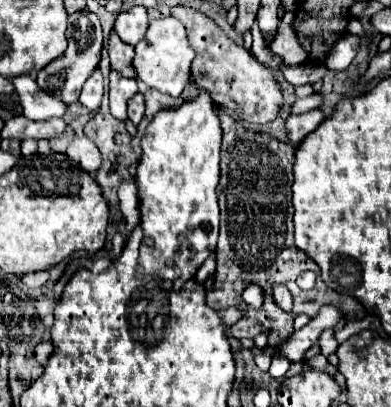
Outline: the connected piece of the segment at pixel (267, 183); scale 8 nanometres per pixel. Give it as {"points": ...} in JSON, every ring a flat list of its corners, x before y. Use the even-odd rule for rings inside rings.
{"points":[[217,108,223,128,221,144,221,182,219,182,219,208,221,208,221,230,217,244,217,272,215,286,207,290,207,302,213,308,235,306,243,310,243,318,229,328,229,336,255,338,261,330,271,330,269,346,285,340,293,332,293,320,299,314,315,316,323,304,341,308,347,318,365,318,367,310,353,296,343,296,331,290,323,280,311,290,301,290,295,280,301,272,319,272,319,266,293,244,293,154,295,148,281,142,267,132,247,130,241,122,227,116],[249,284,259,284,265,292,265,304,261,310,253,310,241,298,241,292],[273,284,287,286,293,294,293,310,285,312,273,298]]}

